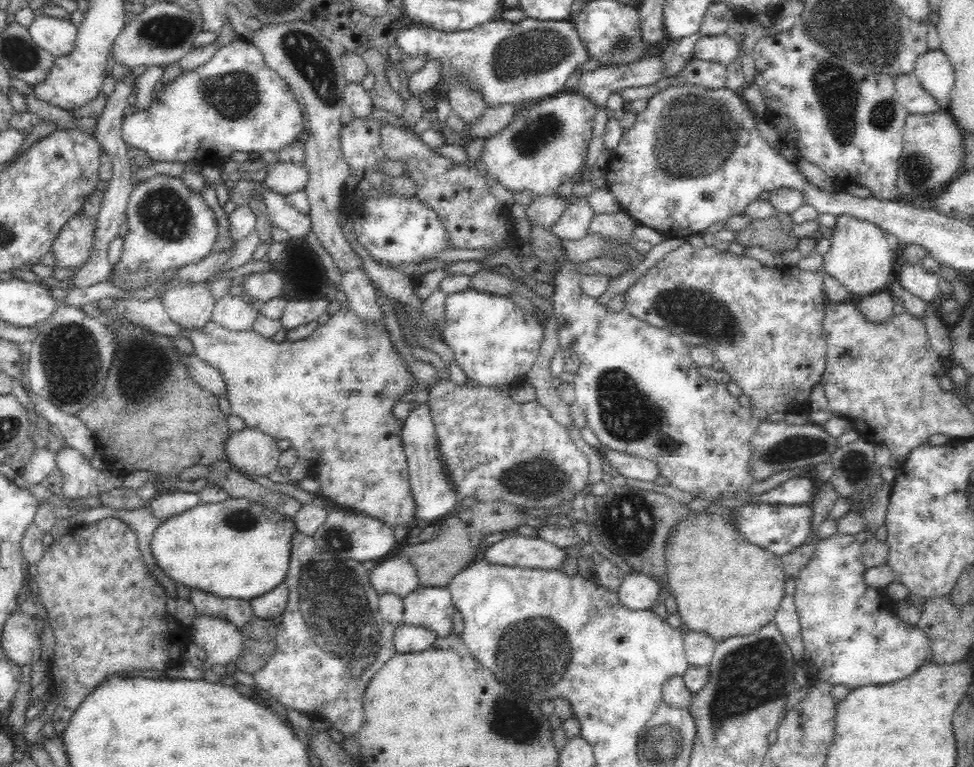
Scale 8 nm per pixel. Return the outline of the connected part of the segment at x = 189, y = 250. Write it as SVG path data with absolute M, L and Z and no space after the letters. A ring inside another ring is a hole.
M157 174L152 178L134 184L126 207L128 231L120 241L122 248L118 262L113 264L111 283L120 290L142 290L166 270L180 268L208 256L218 238L218 223L214 212L204 202L201 193L190 190L180 177Z

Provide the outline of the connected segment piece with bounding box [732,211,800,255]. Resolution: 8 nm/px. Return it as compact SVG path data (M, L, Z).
M776 211L767 219L753 219L743 230L735 232L735 240L744 247L761 246L775 255L794 250L800 239L792 231L791 215Z

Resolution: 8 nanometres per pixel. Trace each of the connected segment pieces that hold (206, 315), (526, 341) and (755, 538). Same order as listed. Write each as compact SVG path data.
M203 282L166 283L168 288L160 296L169 318L184 328L184 331L201 330L208 322L216 300Z
M466 289L449 294L445 300L445 326L442 339L452 351L457 366L466 373L470 383L482 386L519 386L526 382L525 374L532 369L539 356L543 341L543 328L526 309L514 305L509 297L489 292Z
M744 504L727 515L740 529L742 536L748 541L764 549L770 550L778 558L808 541L811 534L812 509L810 504L803 505L781 505L781 504Z

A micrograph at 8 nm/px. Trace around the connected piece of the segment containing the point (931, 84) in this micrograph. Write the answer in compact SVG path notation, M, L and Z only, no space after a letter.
M942 49L928 50L916 59L914 71L922 88L947 110L955 76L954 67Z

